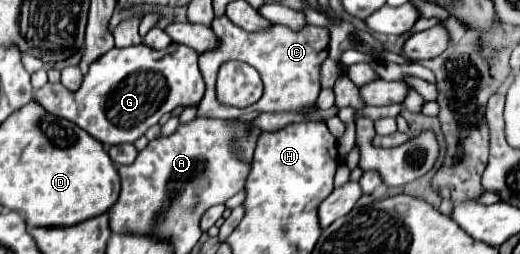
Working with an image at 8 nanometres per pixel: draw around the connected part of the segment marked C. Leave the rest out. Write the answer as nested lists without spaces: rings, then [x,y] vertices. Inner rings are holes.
[[[226,16],[214,18],[212,30],[218,36],[218,48],[200,54],[200,72],[206,84],[206,94],[198,106],[198,116],[214,116],[214,118],[240,118],[250,112],[304,112],[316,104],[320,94],[320,66],[328,58],[330,32],[328,28],[304,26],[300,30],[292,30],[284,24],[270,24],[268,32],[246,32],[230,22]],[[242,60],[254,66],[264,82],[264,94],[258,102],[246,108],[234,108],[218,104],[214,98],[214,80],[222,62]]]

